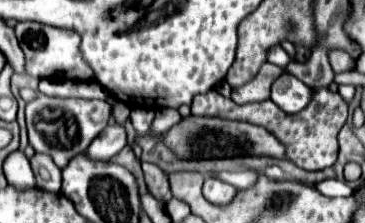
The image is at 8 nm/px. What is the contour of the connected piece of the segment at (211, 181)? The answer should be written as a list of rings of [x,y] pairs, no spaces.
[[[207,178],[203,184],[203,196],[217,206],[225,206],[227,202],[231,202],[237,194],[237,188],[233,188],[231,184],[225,184],[217,178]]]

